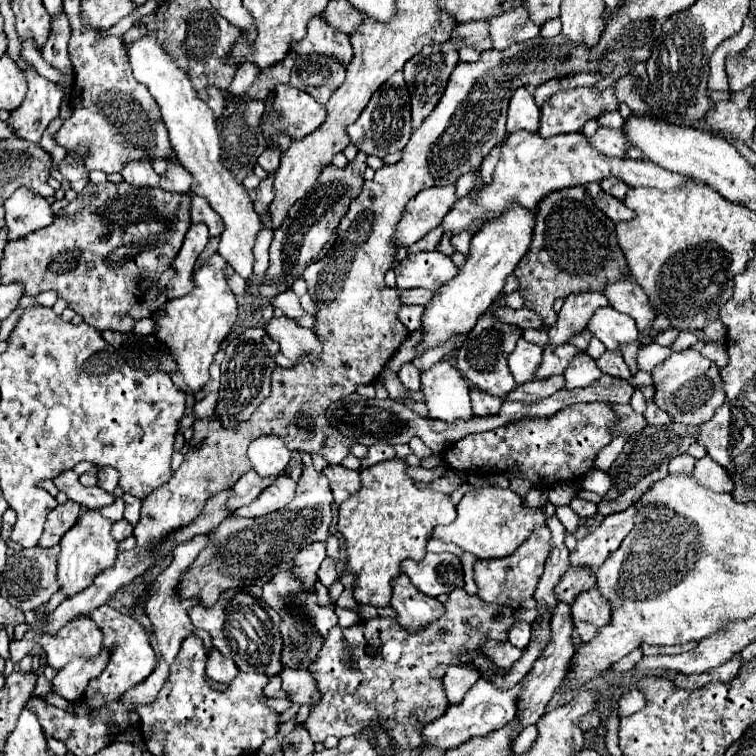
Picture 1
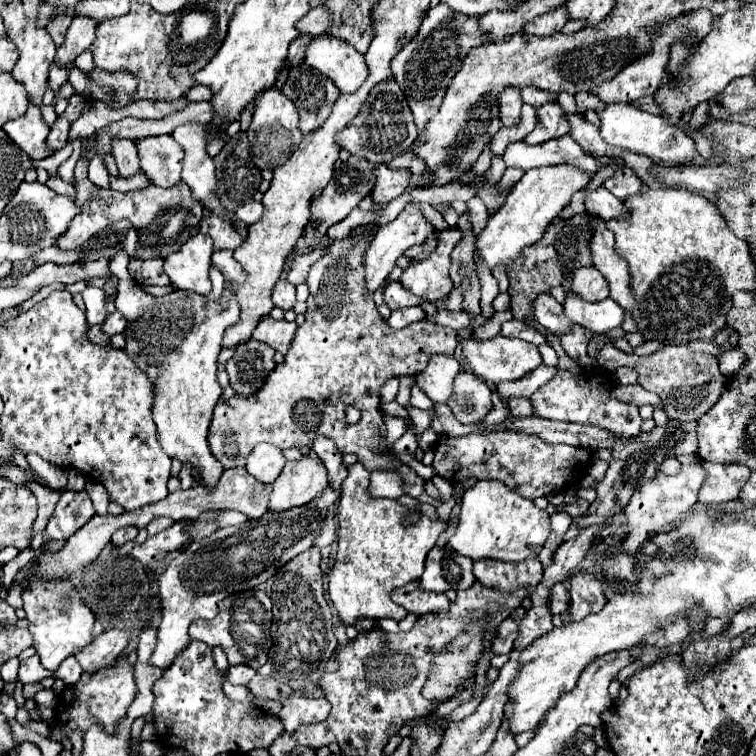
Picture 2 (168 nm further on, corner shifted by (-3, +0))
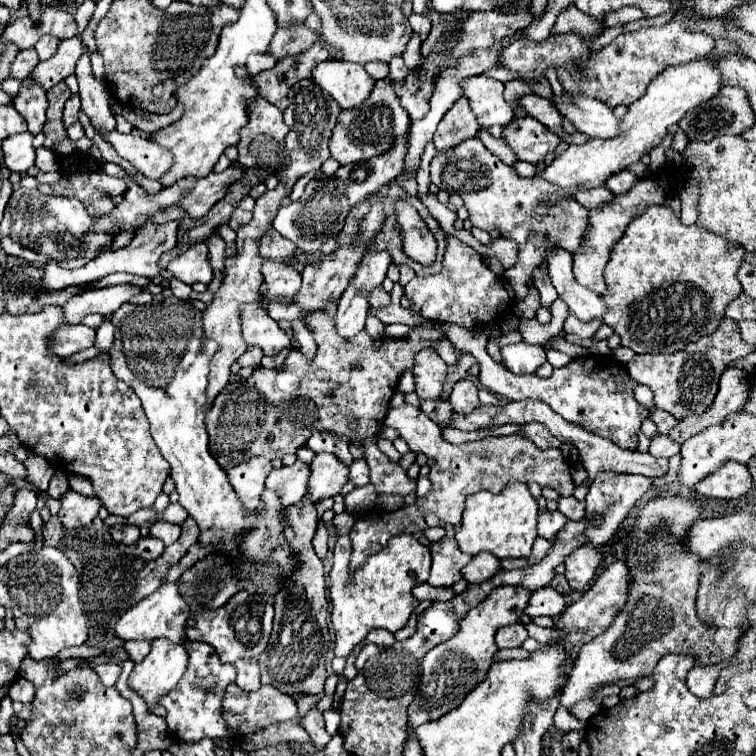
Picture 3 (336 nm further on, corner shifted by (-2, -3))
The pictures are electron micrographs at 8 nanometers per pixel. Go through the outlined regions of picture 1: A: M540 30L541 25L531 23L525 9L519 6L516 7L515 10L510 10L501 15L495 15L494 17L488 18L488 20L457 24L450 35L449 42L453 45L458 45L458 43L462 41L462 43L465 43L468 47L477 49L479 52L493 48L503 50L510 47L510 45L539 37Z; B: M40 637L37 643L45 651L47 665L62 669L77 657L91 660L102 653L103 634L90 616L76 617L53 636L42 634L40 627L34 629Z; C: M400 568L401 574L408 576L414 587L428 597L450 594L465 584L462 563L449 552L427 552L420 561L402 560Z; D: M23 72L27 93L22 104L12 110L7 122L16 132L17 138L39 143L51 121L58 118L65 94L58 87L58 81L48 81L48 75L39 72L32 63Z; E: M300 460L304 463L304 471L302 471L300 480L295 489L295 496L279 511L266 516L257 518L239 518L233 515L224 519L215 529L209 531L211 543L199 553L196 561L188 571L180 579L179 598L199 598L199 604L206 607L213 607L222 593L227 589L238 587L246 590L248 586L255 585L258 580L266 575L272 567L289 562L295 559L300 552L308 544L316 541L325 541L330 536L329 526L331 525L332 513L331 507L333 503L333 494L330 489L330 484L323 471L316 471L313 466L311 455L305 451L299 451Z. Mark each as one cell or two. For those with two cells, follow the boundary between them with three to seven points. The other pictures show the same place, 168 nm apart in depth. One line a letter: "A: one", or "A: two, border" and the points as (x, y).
A: two, border (487, 20), (488, 36), (492, 41), (493, 47)
B: one
C: one
D: one
E: one

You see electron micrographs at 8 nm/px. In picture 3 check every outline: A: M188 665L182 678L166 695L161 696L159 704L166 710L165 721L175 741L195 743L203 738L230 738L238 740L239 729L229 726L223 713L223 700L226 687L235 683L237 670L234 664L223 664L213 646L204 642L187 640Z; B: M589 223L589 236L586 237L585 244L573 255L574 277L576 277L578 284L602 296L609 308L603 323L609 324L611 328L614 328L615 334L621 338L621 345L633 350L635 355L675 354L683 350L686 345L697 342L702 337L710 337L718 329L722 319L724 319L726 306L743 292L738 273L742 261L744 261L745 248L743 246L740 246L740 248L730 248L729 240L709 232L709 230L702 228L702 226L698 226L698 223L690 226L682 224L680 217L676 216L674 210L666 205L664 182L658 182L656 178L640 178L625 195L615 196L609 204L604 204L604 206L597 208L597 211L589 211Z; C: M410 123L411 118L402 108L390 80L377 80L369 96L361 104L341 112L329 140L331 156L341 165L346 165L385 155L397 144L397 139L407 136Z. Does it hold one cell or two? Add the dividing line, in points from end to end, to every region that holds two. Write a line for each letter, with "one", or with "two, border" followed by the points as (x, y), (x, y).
A: one
B: two, border (665, 203), (652, 203), (636, 215), (613, 244), (603, 270), (606, 286), (603, 295)
C: one

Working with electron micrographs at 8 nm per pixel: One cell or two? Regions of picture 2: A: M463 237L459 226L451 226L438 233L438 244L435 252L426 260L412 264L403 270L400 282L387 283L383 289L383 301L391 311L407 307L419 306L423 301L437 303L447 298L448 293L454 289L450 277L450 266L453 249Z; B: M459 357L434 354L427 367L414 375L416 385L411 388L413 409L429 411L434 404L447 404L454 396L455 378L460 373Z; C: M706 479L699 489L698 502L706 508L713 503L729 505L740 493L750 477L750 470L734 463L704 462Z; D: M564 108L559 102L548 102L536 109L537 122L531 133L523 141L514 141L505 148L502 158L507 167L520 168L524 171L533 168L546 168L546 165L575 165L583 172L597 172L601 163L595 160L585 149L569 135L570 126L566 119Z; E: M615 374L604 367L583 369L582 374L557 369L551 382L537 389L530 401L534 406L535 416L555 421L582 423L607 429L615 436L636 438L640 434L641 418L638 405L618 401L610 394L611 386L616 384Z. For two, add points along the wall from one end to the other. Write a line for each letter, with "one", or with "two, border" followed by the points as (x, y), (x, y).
A: two, border (400, 281), (412, 294), (424, 300)
B: two, border (416, 384), (425, 394), (434, 403)
C: one
D: two, border (568, 134), (565, 133), (557, 138), (551, 138), (538, 144), (528, 144), (522, 141)
E: one

